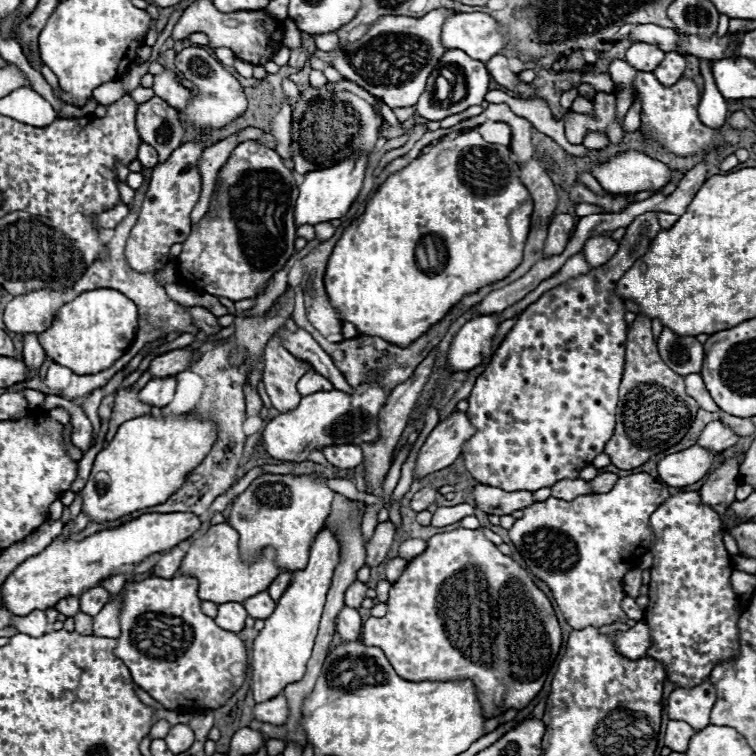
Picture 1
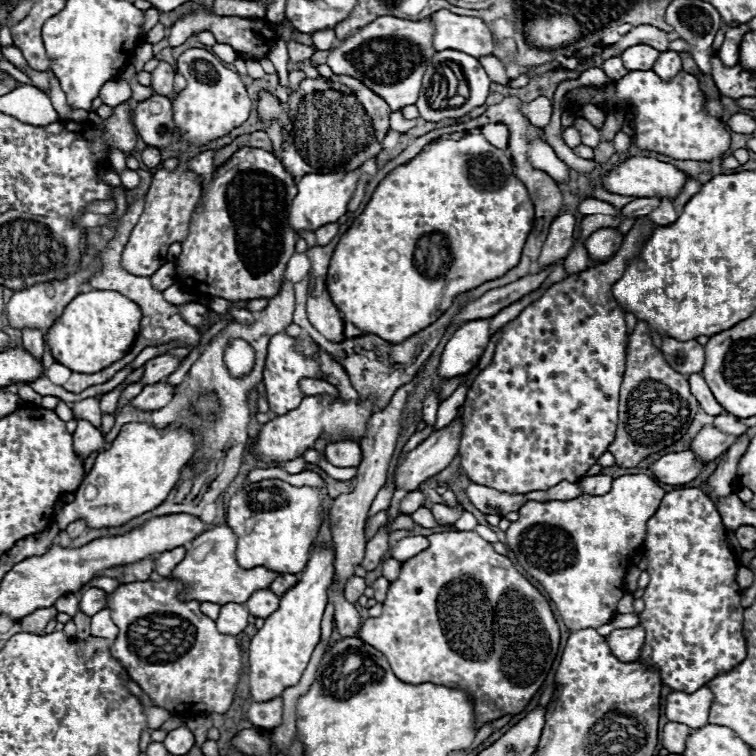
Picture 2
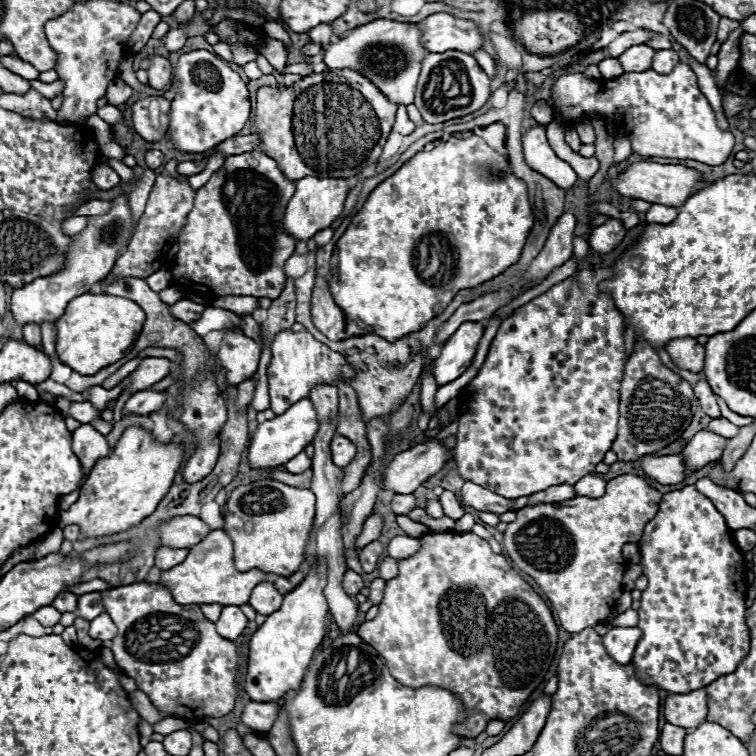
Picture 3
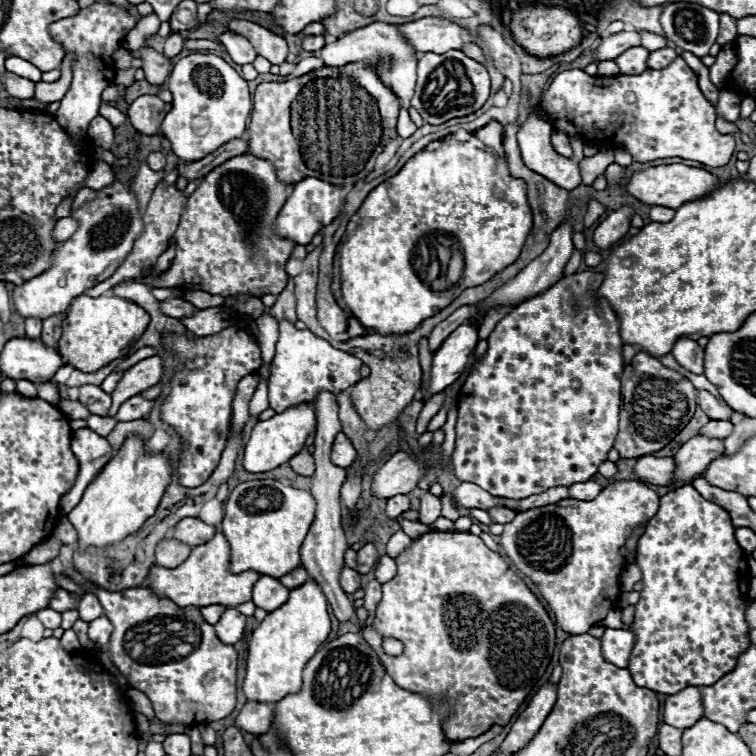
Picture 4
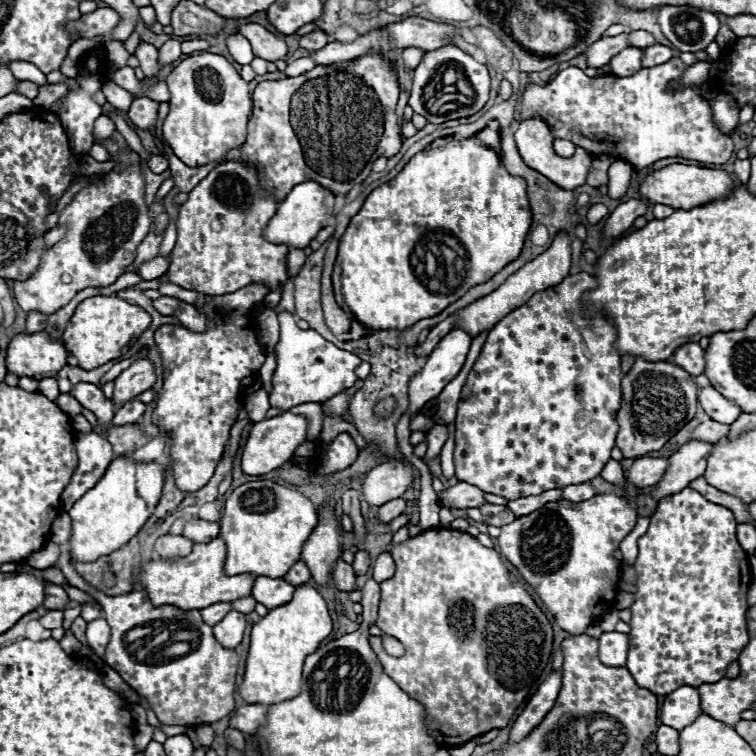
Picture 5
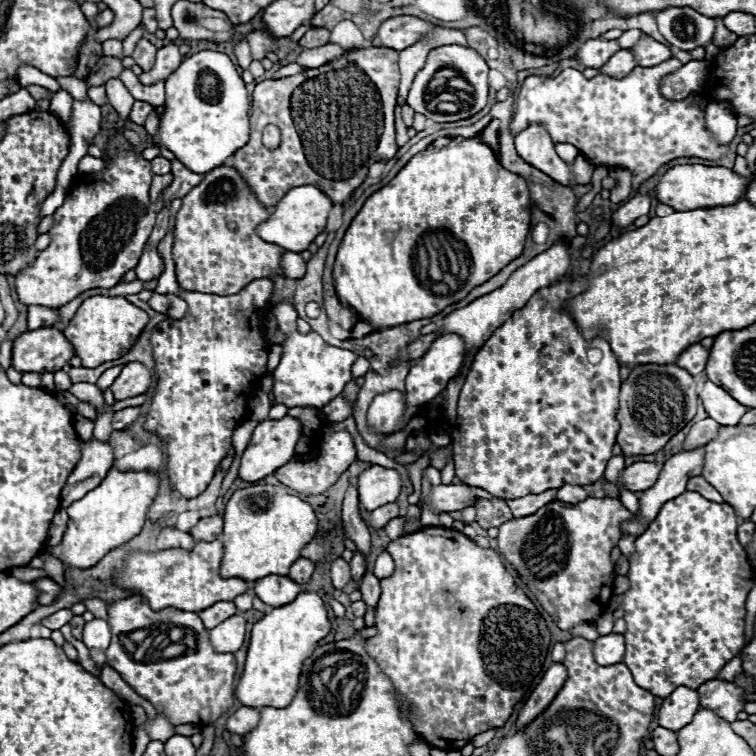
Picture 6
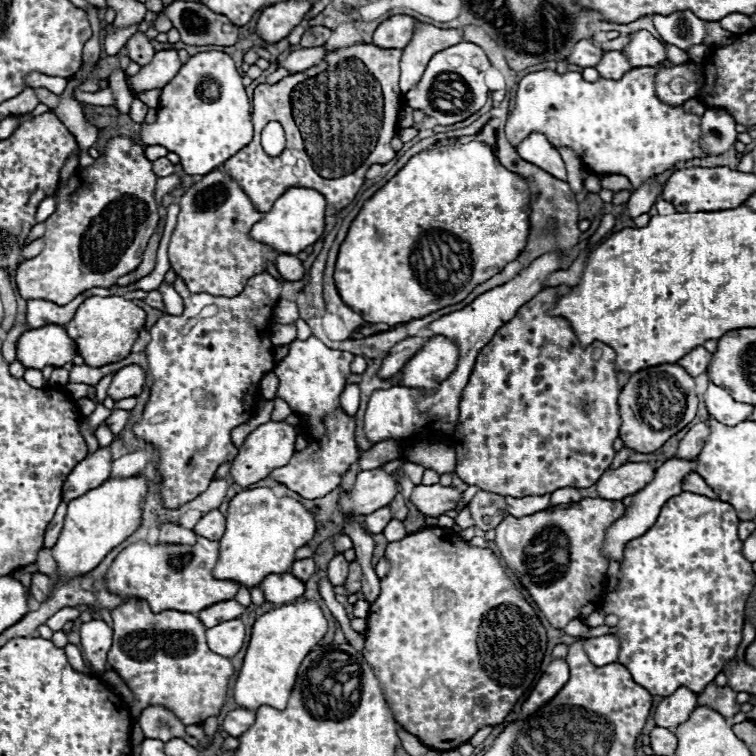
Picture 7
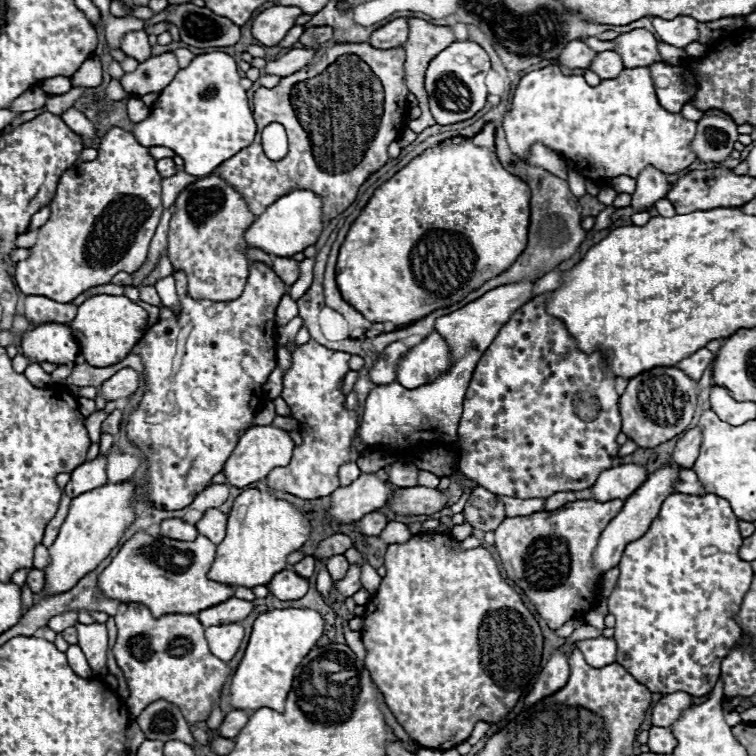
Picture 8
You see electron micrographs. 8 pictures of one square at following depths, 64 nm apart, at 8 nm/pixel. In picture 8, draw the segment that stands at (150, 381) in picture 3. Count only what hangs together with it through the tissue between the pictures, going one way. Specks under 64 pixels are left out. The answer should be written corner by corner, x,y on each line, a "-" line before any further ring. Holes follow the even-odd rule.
122,368
102,384
102,394
106,396
106,400
128,398
138,390
138,382
140,382
140,374
136,370

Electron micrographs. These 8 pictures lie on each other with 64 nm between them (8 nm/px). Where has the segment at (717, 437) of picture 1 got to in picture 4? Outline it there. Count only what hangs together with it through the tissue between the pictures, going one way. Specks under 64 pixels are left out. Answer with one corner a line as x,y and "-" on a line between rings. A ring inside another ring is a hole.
694,436
688,442
682,444
678,450
676,458
676,480
688,480
692,476
698,476
708,468
712,460
716,460
724,452
724,442
718,438
708,438
708,436

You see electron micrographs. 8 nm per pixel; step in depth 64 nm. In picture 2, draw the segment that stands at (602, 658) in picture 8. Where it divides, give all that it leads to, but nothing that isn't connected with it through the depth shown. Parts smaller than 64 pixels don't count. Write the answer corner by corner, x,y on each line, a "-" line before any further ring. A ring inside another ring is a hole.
638,624
634,628
618,628
608,638
610,650
624,662
634,662
640,656
640,650
644,646
644,628

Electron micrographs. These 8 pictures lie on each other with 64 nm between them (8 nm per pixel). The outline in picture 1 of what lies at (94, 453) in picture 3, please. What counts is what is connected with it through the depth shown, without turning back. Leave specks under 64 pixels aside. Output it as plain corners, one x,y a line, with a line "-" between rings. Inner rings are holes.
46,396
46,402
44,402
44,408
64,408
68,414
70,414
70,424
72,424
72,444
76,448
80,448
82,452
90,448
90,440
92,440
92,424
90,420
86,418
84,410
74,404
72,400
66,400
66,398
60,398
60,396

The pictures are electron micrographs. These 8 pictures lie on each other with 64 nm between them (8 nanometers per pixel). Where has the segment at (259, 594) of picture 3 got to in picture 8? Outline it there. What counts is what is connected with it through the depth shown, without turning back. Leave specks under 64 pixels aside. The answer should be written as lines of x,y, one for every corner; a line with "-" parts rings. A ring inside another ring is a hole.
290,570
272,576
272,580
266,586
276,600
298,600
308,592
308,580
296,576
296,572

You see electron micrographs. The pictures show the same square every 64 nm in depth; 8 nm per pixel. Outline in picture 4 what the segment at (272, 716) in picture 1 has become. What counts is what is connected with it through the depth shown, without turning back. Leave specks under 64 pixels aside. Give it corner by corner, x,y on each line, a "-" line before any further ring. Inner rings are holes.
246,702
246,706
240,710
236,718
236,726
244,728
252,734
266,734
272,726
274,716
274,704
262,704
262,702

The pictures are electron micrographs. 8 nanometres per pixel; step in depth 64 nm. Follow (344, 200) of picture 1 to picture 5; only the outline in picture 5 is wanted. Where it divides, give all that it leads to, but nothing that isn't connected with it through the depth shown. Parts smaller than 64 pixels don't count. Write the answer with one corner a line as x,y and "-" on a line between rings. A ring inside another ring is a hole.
314,180
296,184
292,192
282,200
280,208
276,210
276,216
272,216
272,220
268,222
264,236
274,244
288,244
290,248
306,248
316,238
318,230
328,226
328,220
332,218
334,212
334,202
336,196

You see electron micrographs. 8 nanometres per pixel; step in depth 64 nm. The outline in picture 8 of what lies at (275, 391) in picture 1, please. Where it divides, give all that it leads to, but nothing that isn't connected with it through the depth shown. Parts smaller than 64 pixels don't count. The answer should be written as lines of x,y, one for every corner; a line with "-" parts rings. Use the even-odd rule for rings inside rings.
284,294
278,308
276,308
276,324
288,324
292,318
298,316
296,312
298,312
296,302
288,294
-
302,344
292,350
292,364
284,370
284,388
280,396
302,426
302,446
294,448
294,456
288,466
274,468
266,476
272,490
284,490
304,500
314,500
330,496
340,486
338,470
342,464
352,462
350,450
354,450
358,428
358,414
344,408
344,394
340,390
340,382
350,370
348,360
348,352
328,350
322,344

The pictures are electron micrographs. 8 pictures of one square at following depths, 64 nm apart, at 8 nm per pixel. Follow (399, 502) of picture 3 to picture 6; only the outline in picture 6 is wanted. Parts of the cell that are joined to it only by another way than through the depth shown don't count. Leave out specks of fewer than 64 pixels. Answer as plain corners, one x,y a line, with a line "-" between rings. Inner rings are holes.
390,502
390,504
386,504
386,506
380,506
380,508
376,508
376,510
372,512
370,524
372,524
374,528
384,528
392,518
398,516
398,510
400,510
400,506
398,506
396,502

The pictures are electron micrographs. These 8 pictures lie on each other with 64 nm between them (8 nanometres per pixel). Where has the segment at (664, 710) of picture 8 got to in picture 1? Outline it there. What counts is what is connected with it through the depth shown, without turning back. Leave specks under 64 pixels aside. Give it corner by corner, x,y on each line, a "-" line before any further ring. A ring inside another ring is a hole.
710,680
700,682
694,688
676,688
668,698
670,720
684,720
692,728
702,730
710,724
710,710
716,702
716,688

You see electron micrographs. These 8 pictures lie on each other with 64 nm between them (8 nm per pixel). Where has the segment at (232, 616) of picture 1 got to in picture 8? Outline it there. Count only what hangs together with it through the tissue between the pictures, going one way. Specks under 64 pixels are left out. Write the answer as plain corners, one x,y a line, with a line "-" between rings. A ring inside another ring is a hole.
240,622
206,628
206,640
208,640
210,652
224,662
234,658
234,654
240,648
242,638
244,638
244,628

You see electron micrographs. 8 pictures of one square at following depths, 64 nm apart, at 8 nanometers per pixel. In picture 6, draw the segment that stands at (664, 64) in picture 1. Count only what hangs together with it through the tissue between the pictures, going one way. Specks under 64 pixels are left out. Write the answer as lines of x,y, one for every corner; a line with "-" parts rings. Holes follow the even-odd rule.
644,36
636,46
632,46
634,54
636,54
636,62
638,64
660,64
664,60
670,60
670,48
656,42
650,36

